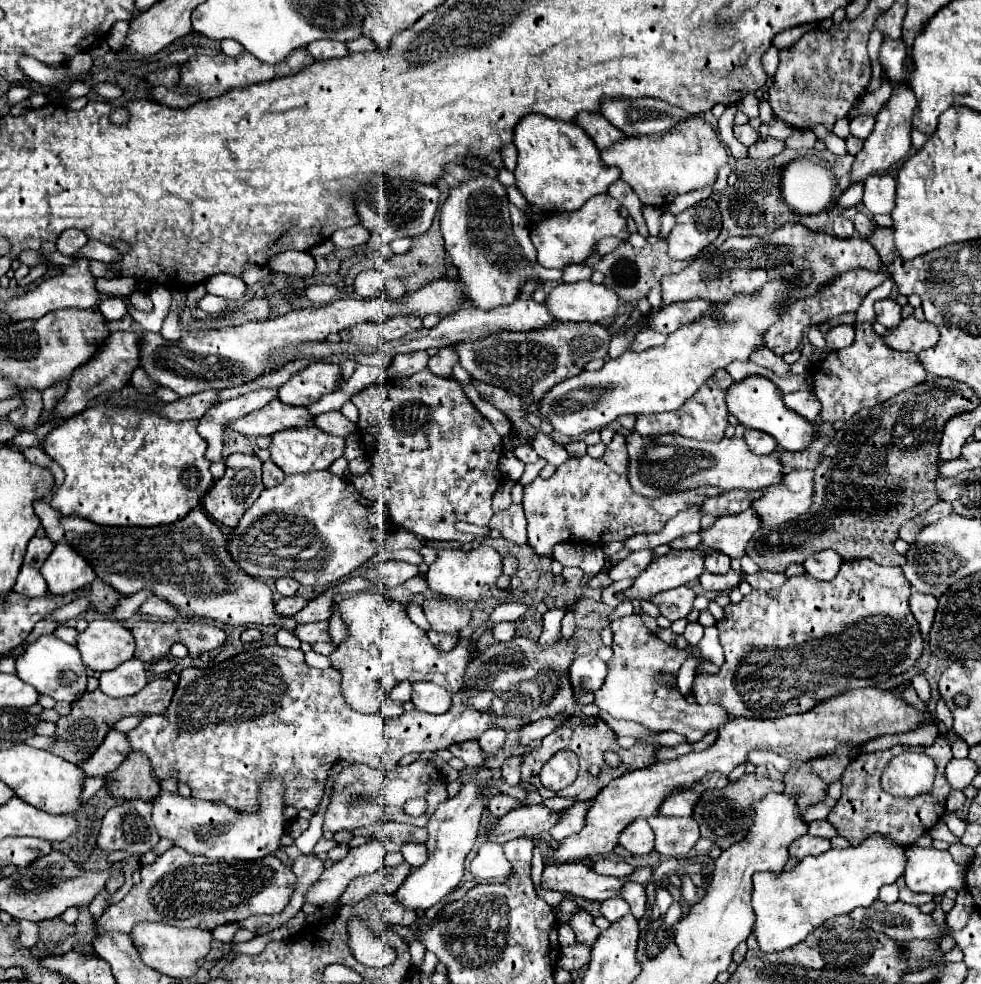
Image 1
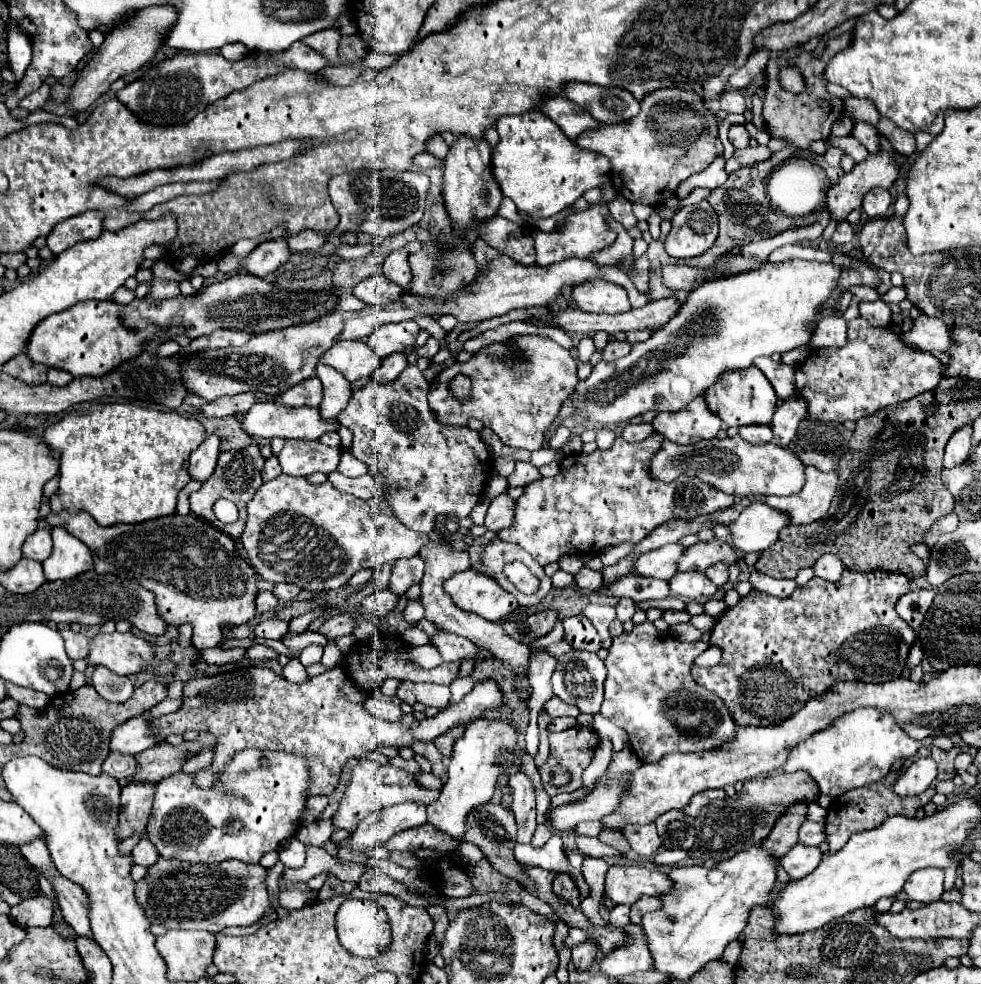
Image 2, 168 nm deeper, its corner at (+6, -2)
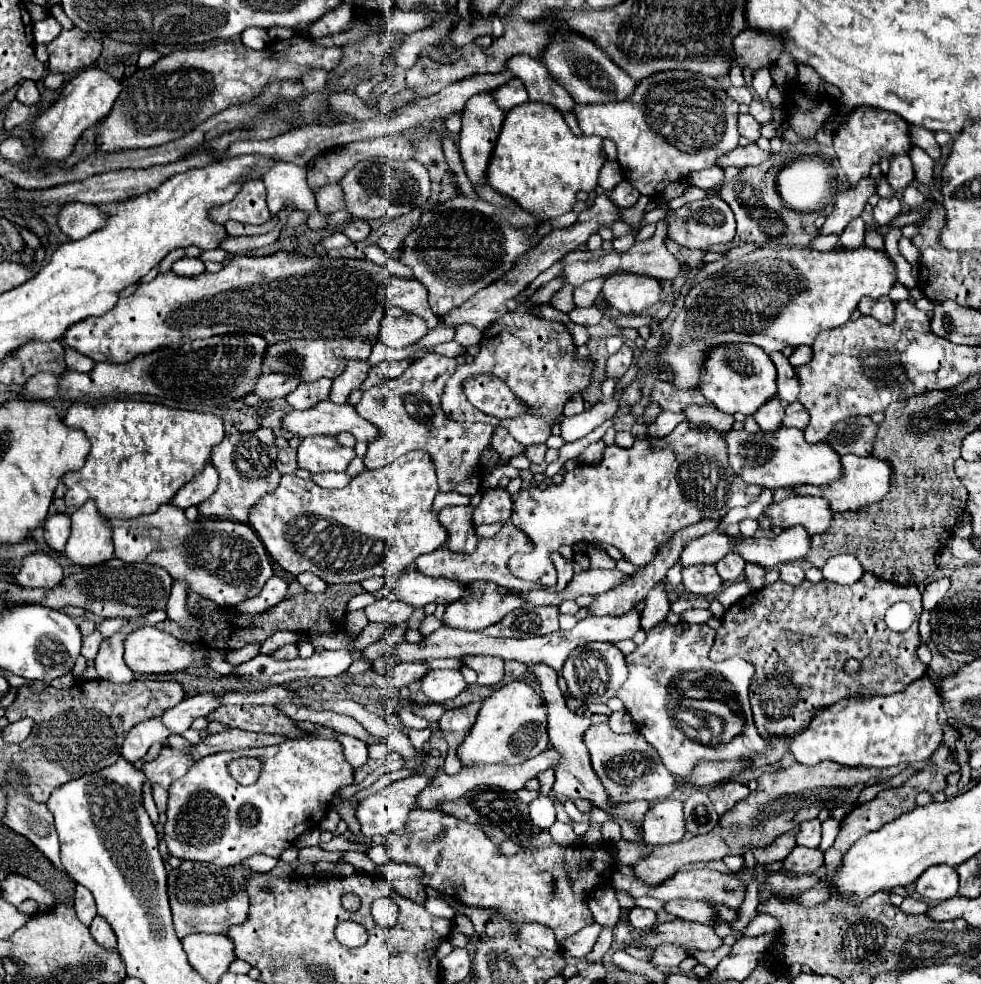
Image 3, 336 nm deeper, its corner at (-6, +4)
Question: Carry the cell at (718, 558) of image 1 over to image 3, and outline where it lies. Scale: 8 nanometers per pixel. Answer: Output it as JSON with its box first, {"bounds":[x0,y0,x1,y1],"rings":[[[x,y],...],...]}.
{"bounds":[715,554,745,582],"rings":[[[729,554],[729,556],[721,558],[715,566],[717,566],[719,576],[721,576],[725,582],[735,582],[735,580],[739,580],[741,574],[743,574],[745,560],[741,560],[741,556],[733,556],[733,554]]]}

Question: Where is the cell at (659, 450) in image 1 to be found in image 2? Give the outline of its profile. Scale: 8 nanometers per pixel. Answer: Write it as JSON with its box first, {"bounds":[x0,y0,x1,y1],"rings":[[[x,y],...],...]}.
{"bounds":[651,436,805,498],"rings":[[[741,436],[735,438],[711,438],[695,444],[673,444],[669,440],[663,442],[661,450],[651,460],[651,476],[661,482],[671,482],[681,474],[691,474],[709,482],[717,490],[725,494],[733,494],[737,498],[745,496],[789,496],[797,494],[805,484],[805,466],[789,448],[781,448],[773,442],[767,444],[749,444]]]}

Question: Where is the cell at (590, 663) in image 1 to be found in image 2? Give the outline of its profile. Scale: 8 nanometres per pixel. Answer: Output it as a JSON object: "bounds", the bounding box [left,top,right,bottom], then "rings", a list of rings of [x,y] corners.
{"bounds":[553,650,607,714],"rings":[[[569,650],[567,654],[563,654],[563,658],[557,658],[557,666],[553,672],[553,694],[559,696],[563,702],[577,706],[581,712],[595,714],[601,710],[605,676],[607,676],[607,668],[597,654]]]}

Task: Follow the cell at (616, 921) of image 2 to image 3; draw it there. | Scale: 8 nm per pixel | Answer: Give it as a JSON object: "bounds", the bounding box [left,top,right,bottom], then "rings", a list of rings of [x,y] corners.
{"bounds":[629,906,657,930],"rings":[[[635,906],[629,912],[629,922],[637,930],[649,930],[649,928],[653,928],[657,924],[657,916],[655,916],[653,910],[645,910],[645,908],[637,908]]]}

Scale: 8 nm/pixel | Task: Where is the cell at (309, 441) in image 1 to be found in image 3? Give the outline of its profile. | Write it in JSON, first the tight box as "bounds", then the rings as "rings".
{"bounds":[297,436,355,474],"rings":[[[307,436],[297,448],[297,464],[311,474],[343,472],[355,458],[355,450],[341,446],[331,436]]]}

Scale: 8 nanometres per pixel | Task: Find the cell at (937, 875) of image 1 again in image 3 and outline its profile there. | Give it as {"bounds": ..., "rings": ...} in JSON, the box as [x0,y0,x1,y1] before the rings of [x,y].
{"bounds":[915,864,959,902],"rings":[[[945,864],[927,868],[921,874],[921,880],[917,880],[915,888],[927,900],[943,902],[947,898],[953,898],[953,896],[957,896],[957,888],[959,888],[957,870],[953,866],[945,866]]]}

